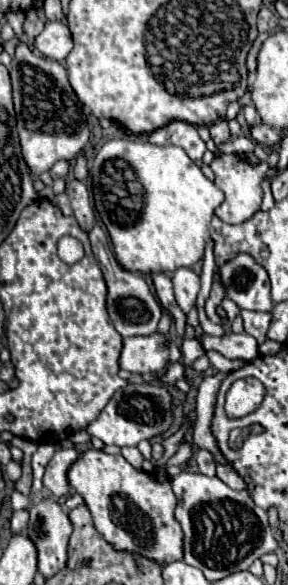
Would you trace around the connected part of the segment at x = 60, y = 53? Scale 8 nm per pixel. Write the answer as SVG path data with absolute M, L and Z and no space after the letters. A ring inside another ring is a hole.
M48 21L44 31L36 37L34 47L48 59L64 61L72 51L70 29L62 21Z

